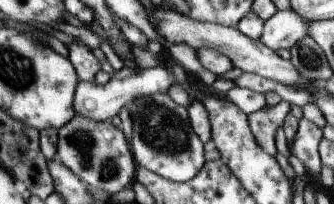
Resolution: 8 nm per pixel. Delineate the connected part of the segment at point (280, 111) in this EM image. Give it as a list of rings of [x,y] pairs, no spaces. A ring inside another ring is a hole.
[[[283,100],[277,106],[267,106],[249,115],[255,139],[270,156],[276,156],[279,153],[277,147],[278,130],[283,128],[288,113],[289,103]]]

